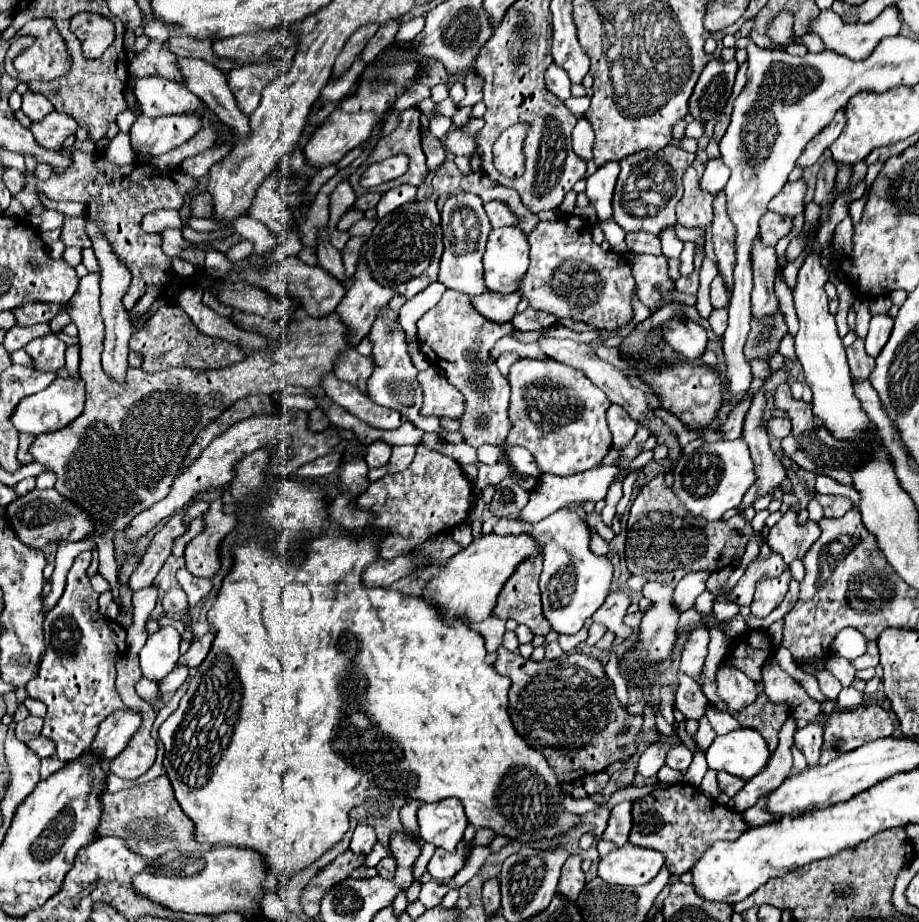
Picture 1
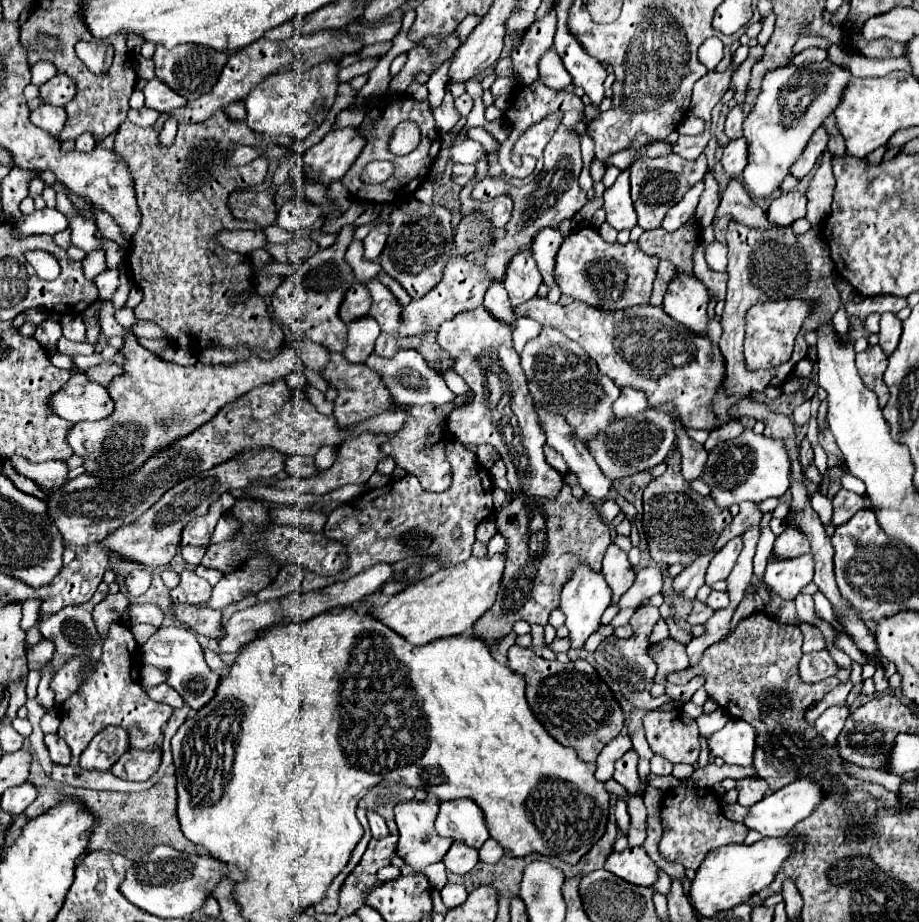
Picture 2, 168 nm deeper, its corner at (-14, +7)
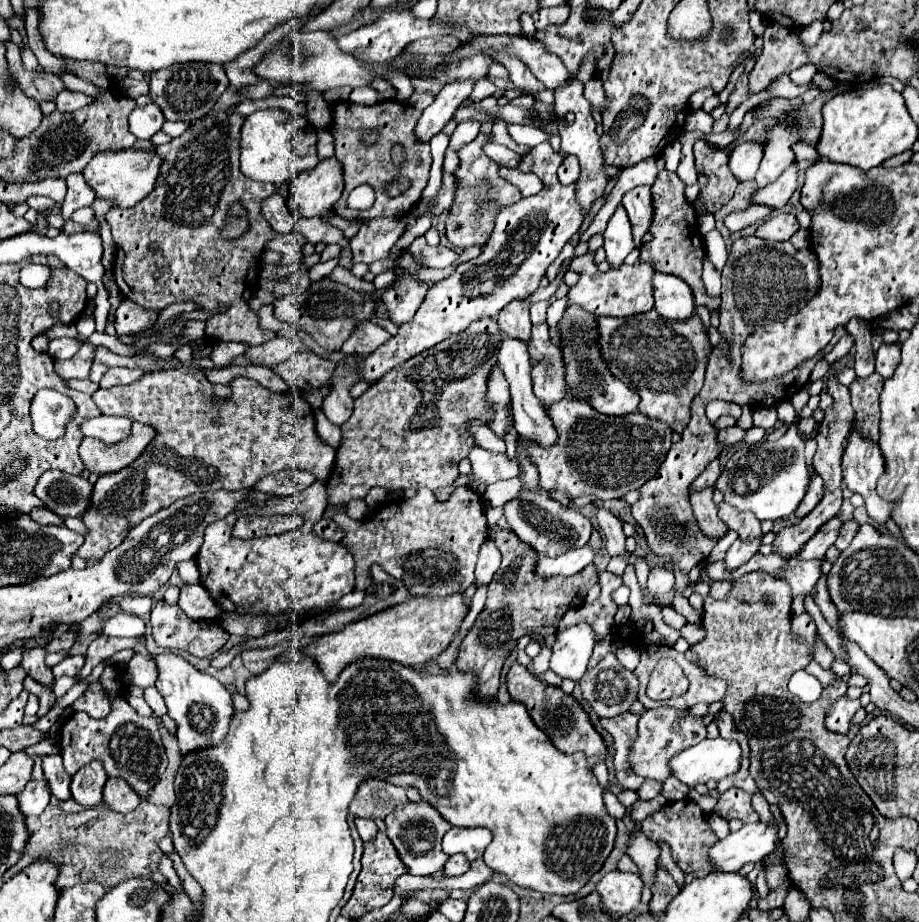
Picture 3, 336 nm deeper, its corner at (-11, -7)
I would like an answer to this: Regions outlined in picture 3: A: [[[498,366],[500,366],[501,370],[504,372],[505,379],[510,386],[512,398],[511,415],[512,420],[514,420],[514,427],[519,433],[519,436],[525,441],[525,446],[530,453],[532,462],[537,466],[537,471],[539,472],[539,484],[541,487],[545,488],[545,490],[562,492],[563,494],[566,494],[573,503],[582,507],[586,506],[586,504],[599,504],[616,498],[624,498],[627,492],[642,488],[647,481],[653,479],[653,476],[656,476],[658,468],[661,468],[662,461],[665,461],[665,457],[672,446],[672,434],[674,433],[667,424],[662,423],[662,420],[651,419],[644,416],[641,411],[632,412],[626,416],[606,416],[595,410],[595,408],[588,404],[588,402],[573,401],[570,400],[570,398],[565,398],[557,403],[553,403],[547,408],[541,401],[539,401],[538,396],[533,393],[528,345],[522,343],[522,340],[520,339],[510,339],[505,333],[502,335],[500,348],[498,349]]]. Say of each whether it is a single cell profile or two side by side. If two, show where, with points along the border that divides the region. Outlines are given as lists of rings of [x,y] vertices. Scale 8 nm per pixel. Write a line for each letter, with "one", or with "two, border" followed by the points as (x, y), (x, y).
A: two, border (547, 408), (546, 413), (557, 430), (557, 441), (549, 448), (525, 441)

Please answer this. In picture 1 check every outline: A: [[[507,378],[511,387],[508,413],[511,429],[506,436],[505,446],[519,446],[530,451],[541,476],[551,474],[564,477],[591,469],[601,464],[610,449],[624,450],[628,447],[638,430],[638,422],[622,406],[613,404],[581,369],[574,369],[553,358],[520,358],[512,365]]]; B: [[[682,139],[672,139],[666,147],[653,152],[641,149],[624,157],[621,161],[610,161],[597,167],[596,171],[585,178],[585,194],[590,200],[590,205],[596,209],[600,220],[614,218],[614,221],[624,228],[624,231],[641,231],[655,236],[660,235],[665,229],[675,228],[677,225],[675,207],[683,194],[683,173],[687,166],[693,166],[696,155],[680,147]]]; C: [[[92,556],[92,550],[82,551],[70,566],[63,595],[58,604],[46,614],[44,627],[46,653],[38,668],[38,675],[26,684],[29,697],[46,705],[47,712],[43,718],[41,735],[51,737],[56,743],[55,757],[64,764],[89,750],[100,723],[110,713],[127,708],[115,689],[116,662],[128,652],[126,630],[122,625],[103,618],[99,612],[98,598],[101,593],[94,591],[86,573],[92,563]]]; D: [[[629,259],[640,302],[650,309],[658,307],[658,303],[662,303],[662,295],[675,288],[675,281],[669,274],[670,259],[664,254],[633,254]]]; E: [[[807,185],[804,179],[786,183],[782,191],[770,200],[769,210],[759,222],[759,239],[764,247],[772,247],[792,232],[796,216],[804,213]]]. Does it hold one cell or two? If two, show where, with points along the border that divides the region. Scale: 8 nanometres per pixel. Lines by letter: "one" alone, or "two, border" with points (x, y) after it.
A: two, border (613, 404), (606, 411), (606, 421), (612, 436), (613, 447)
B: two, border (619, 161), (619, 171), (611, 198), (612, 217)
C: one
D: one
E: two, border (769, 210), (780, 214), (787, 214), (794, 218)

